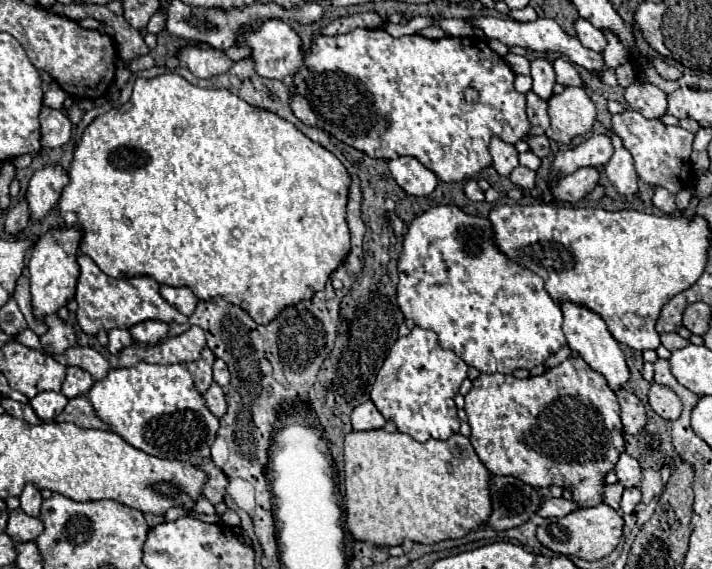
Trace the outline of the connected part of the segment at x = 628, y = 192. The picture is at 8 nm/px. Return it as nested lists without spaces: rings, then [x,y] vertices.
[[[611,132],[611,140],[613,140],[613,146],[615,146],[615,154],[605,164],[605,172],[607,172],[611,186],[619,194],[623,194],[625,198],[631,200],[631,198],[637,196],[637,172],[635,172],[635,166],[633,166],[633,158],[623,148],[623,144],[621,144],[621,140],[615,132]]]

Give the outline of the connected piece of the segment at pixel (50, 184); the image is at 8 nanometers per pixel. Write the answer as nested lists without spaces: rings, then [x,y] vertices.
[[[59,164],[47,166],[33,174],[25,192],[25,202],[33,220],[39,222],[49,214],[49,210],[59,202],[61,190],[67,186],[67,182],[67,172]]]

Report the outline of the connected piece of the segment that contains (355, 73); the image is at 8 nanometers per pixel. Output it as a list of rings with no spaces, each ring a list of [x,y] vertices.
[[[357,28],[341,36],[319,36],[311,50],[305,50],[303,68],[295,74],[291,108],[307,126],[321,126],[337,140],[373,158],[393,160],[395,154],[413,156],[433,170],[439,180],[459,182],[491,166],[491,136],[499,136],[509,144],[527,138],[529,120],[525,114],[525,96],[515,92],[513,80],[515,74],[505,60],[477,36],[431,40],[413,34],[393,38],[383,28]]]

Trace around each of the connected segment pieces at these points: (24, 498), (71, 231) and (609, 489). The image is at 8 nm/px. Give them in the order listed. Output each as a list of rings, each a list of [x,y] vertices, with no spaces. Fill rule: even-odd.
[[[27,484],[27,486],[23,488],[23,492],[21,492],[19,502],[21,502],[21,510],[23,510],[25,514],[29,514],[29,516],[39,516],[41,502],[43,502],[39,488],[35,488],[33,484]]]
[[[59,228],[49,230],[31,250],[31,258],[27,264],[29,270],[29,284],[31,284],[31,304],[33,314],[37,320],[55,314],[61,306],[65,306],[75,296],[75,284],[79,276],[79,264],[77,264],[77,252],[81,242],[81,230],[79,228]]]
[[[607,484],[605,486],[605,502],[613,508],[619,510],[619,502],[621,502],[621,494],[623,494],[623,486],[621,484]]]

